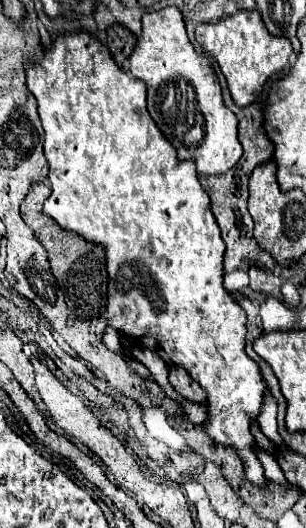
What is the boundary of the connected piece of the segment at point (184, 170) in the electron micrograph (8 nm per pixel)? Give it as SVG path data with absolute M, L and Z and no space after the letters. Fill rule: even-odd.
M78 30L72 34L62 34L62 36L54 36L50 46L42 48L42 58L38 58L36 62L24 62L24 70L26 70L26 84L28 90L34 94L36 102L38 102L38 114L44 126L44 154L48 158L50 164L50 172L48 172L48 180L52 186L52 194L50 198L44 202L44 212L54 218L64 230L76 232L82 238L90 240L90 242L100 242L106 248L106 262L108 262L108 324L118 330L124 332L126 336L130 336L136 344L154 350L156 356L160 356L168 366L182 366L188 370L188 374L200 382L200 386L208 392L208 408L210 408L210 418L204 424L206 432L210 434L210 438L222 446L230 446L234 450L238 450L244 468L246 468L246 478L254 484L264 486L266 478L264 478L264 470L262 464L258 462L256 454L250 450L250 446L256 442L254 436L250 434L250 420L258 418L260 414L260 406L264 400L264 392L266 392L266 384L264 378L260 374L258 364L248 358L248 354L244 352L244 344L246 344L246 314L242 308L238 308L234 304L234 298L224 290L222 286L222 260L224 260L224 240L220 236L220 228L216 224L216 218L210 210L210 198L204 192L204 188L198 182L198 174L196 174L196 166L192 160L178 160L178 154L174 150L174 146L164 138L164 134L158 130L158 126L154 124L154 120L150 118L148 110L146 110L146 84L138 78L134 78L130 72L124 72L112 58L108 52L108 46L102 44L96 36L88 34L86 30Z

